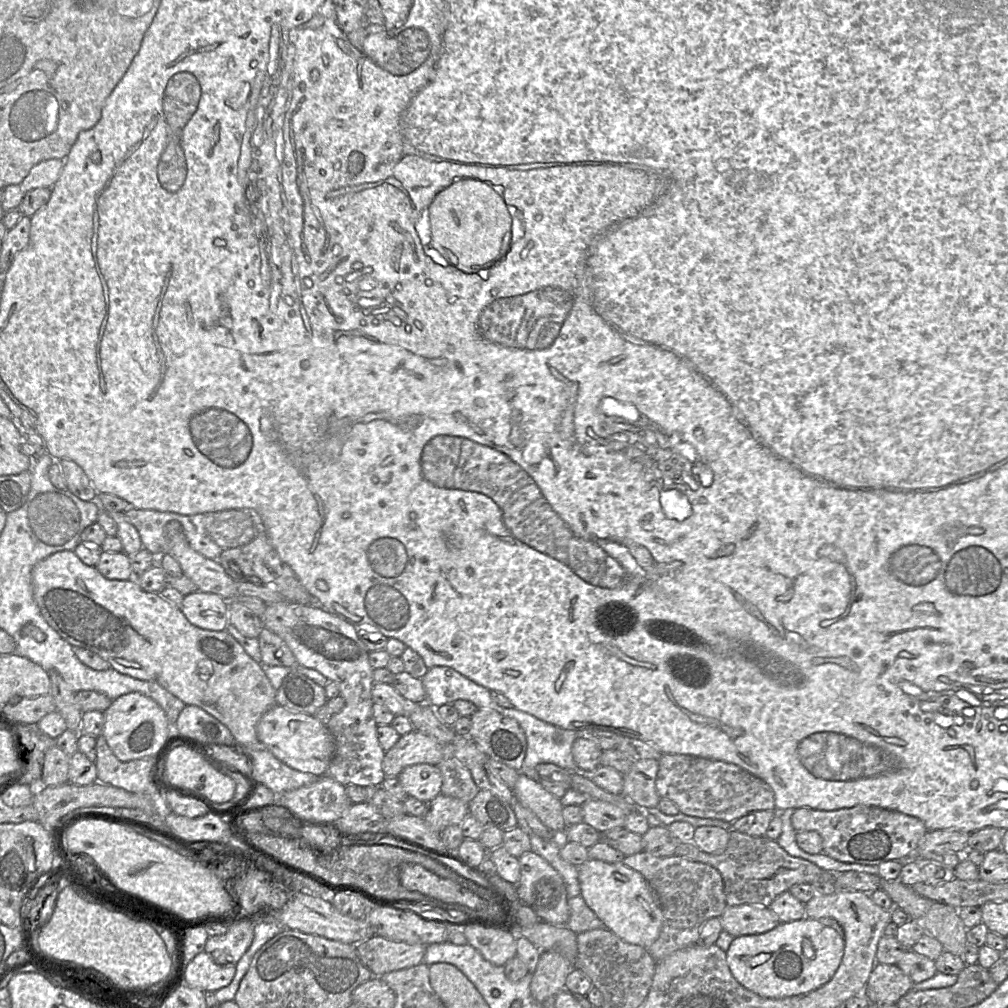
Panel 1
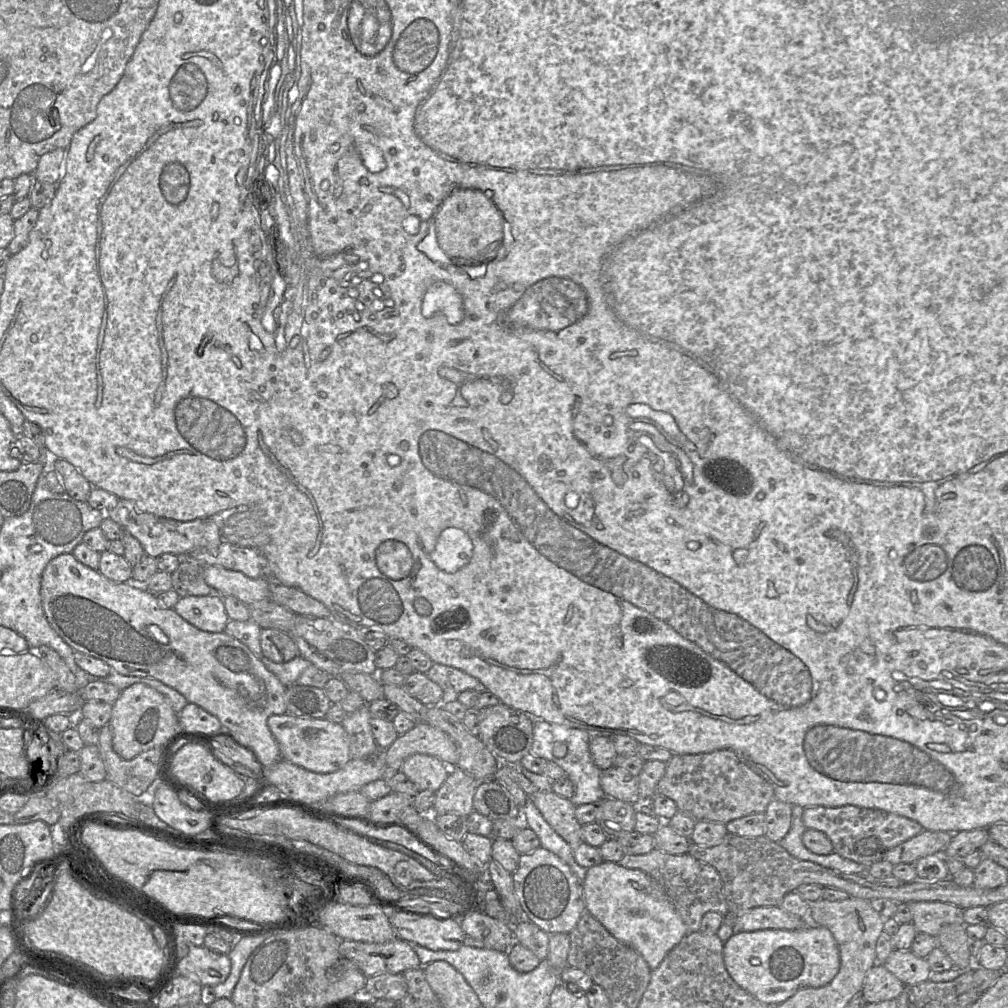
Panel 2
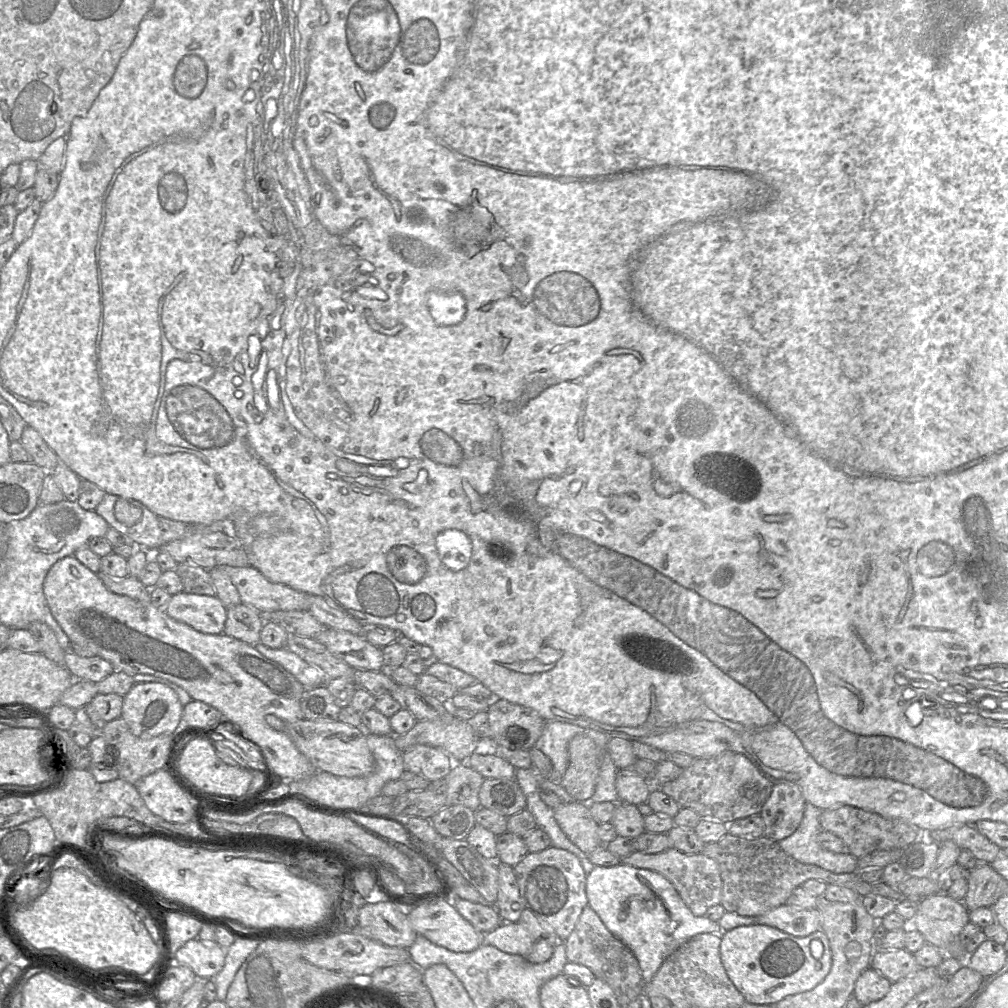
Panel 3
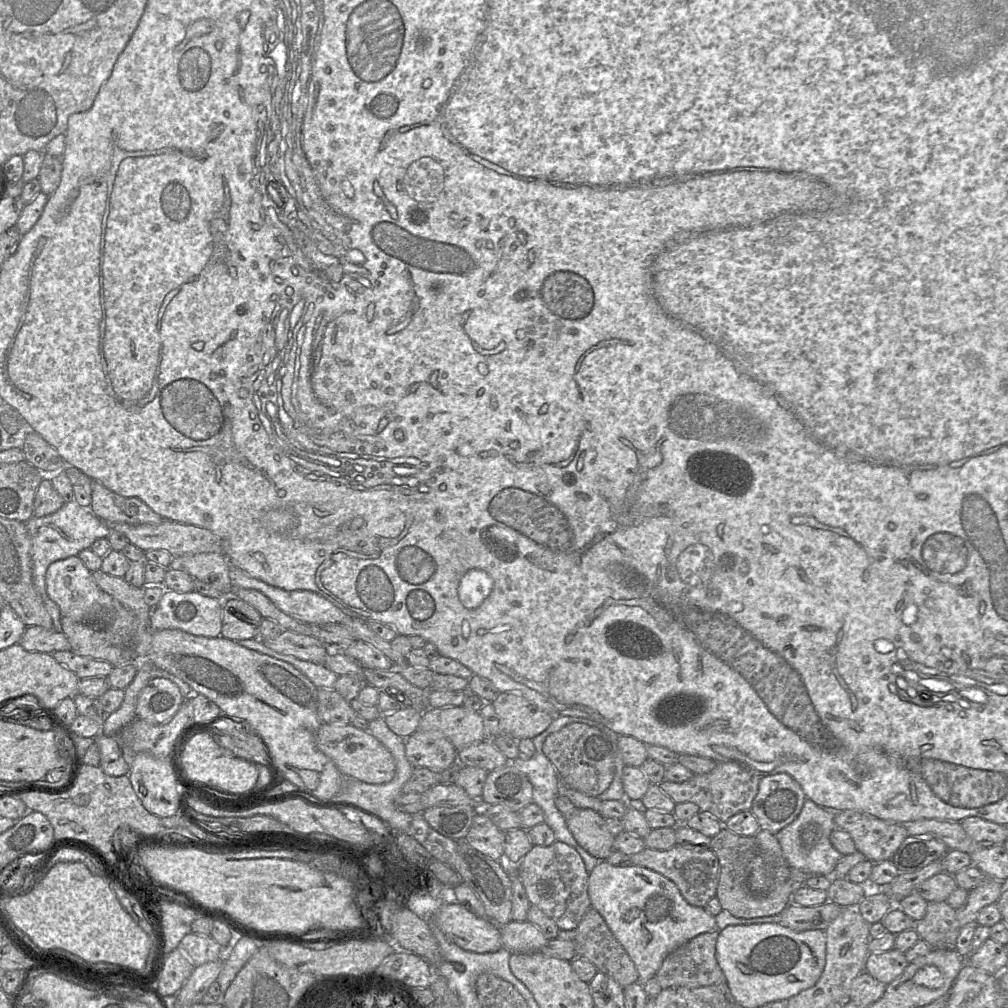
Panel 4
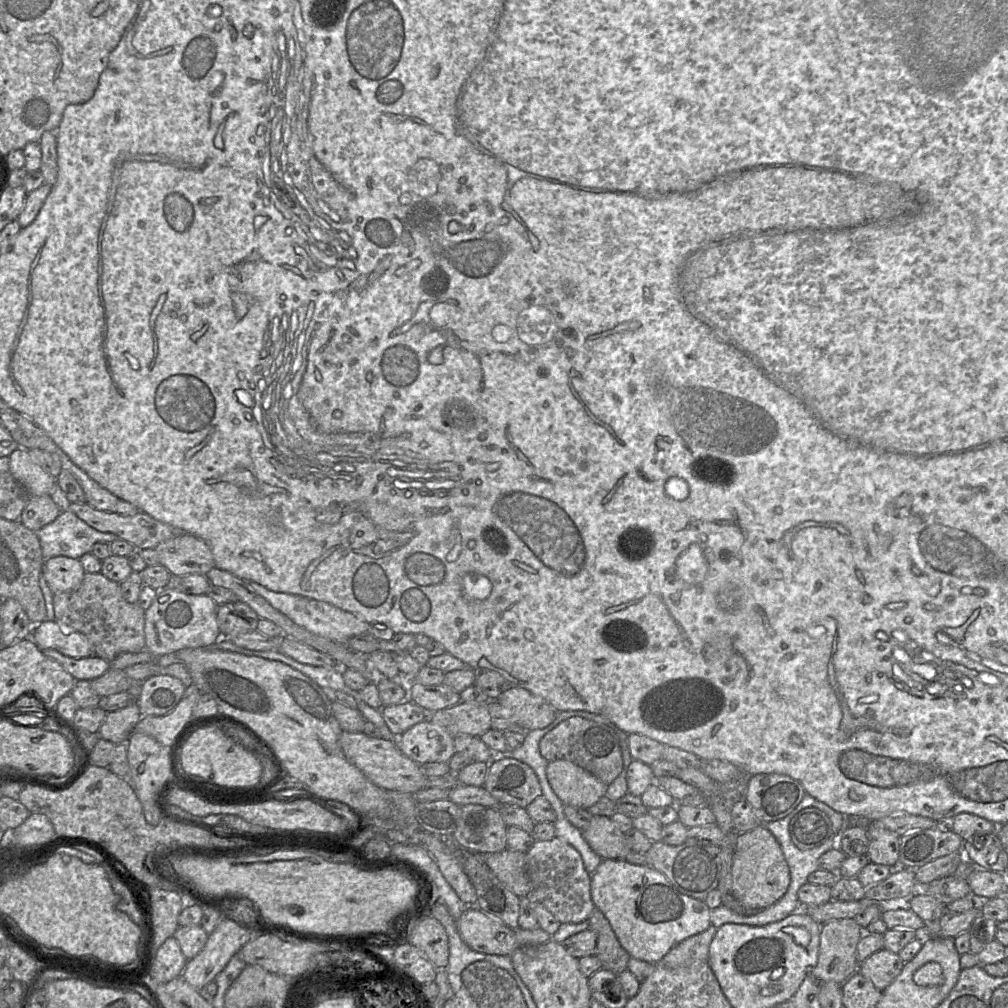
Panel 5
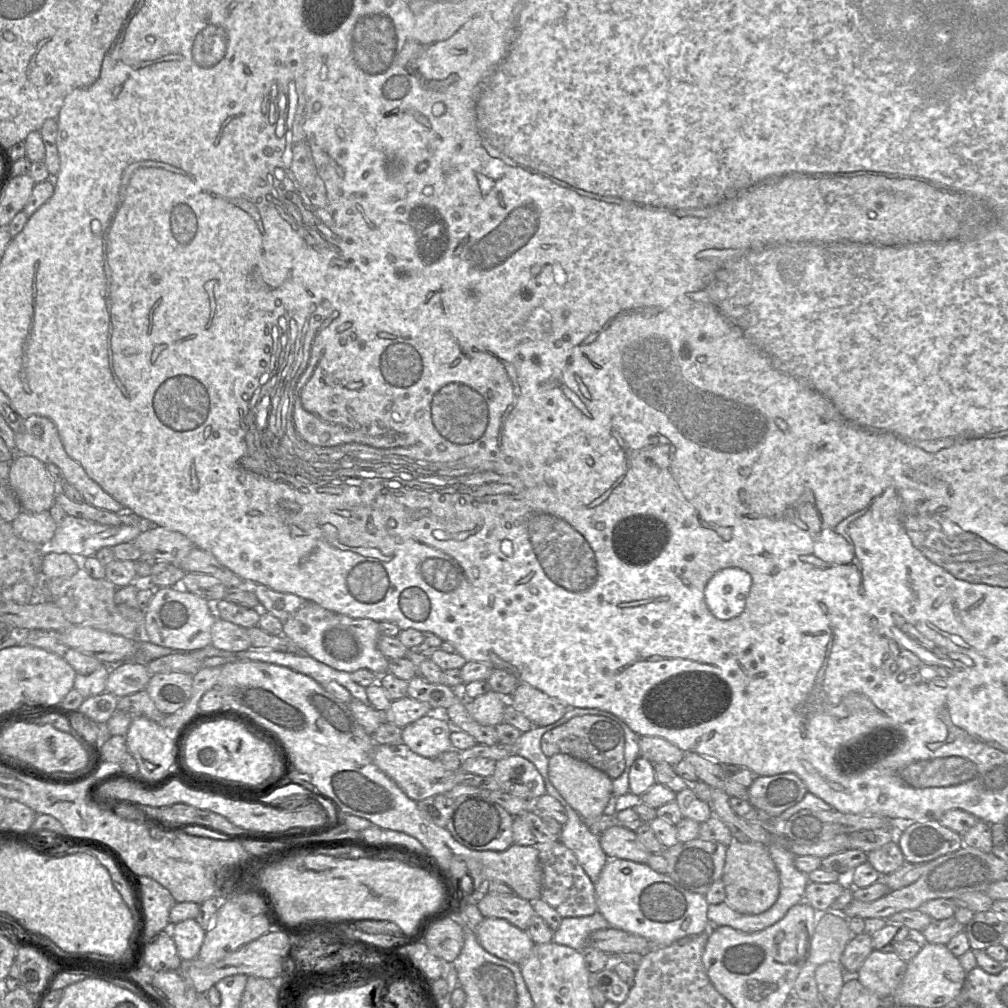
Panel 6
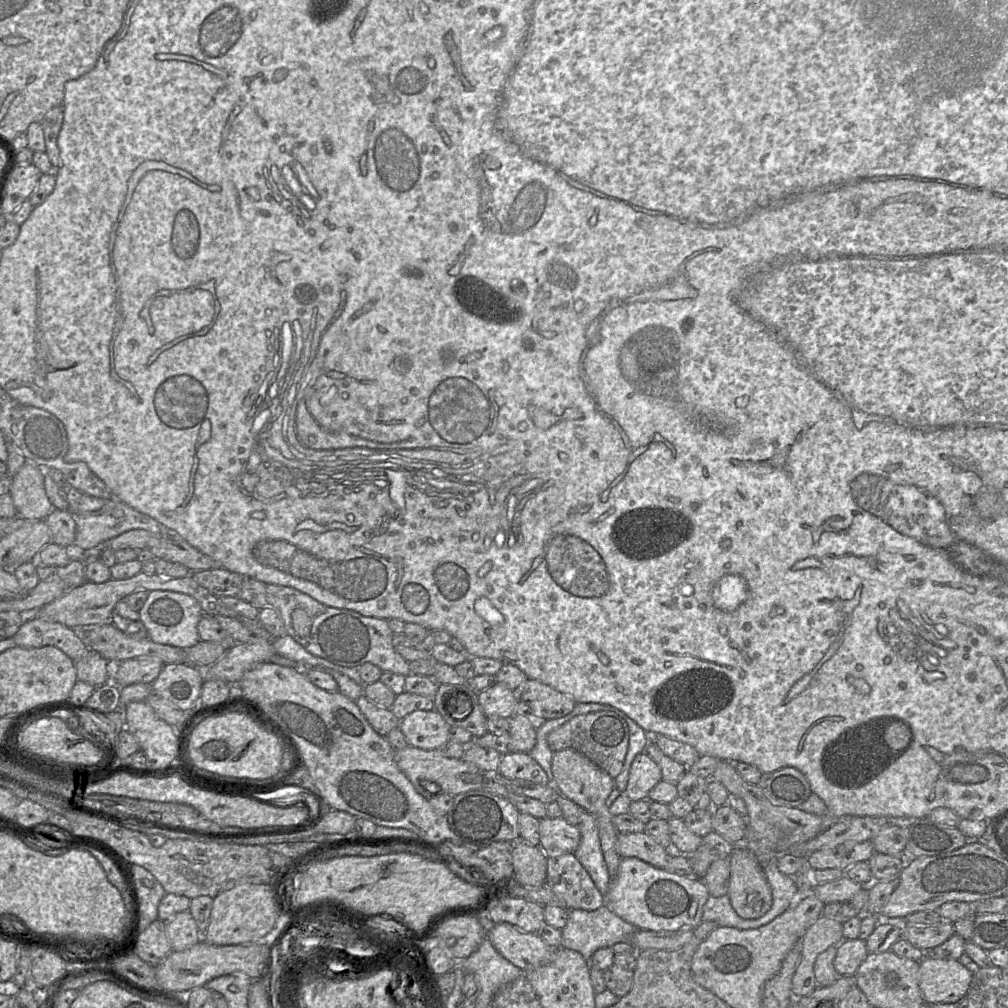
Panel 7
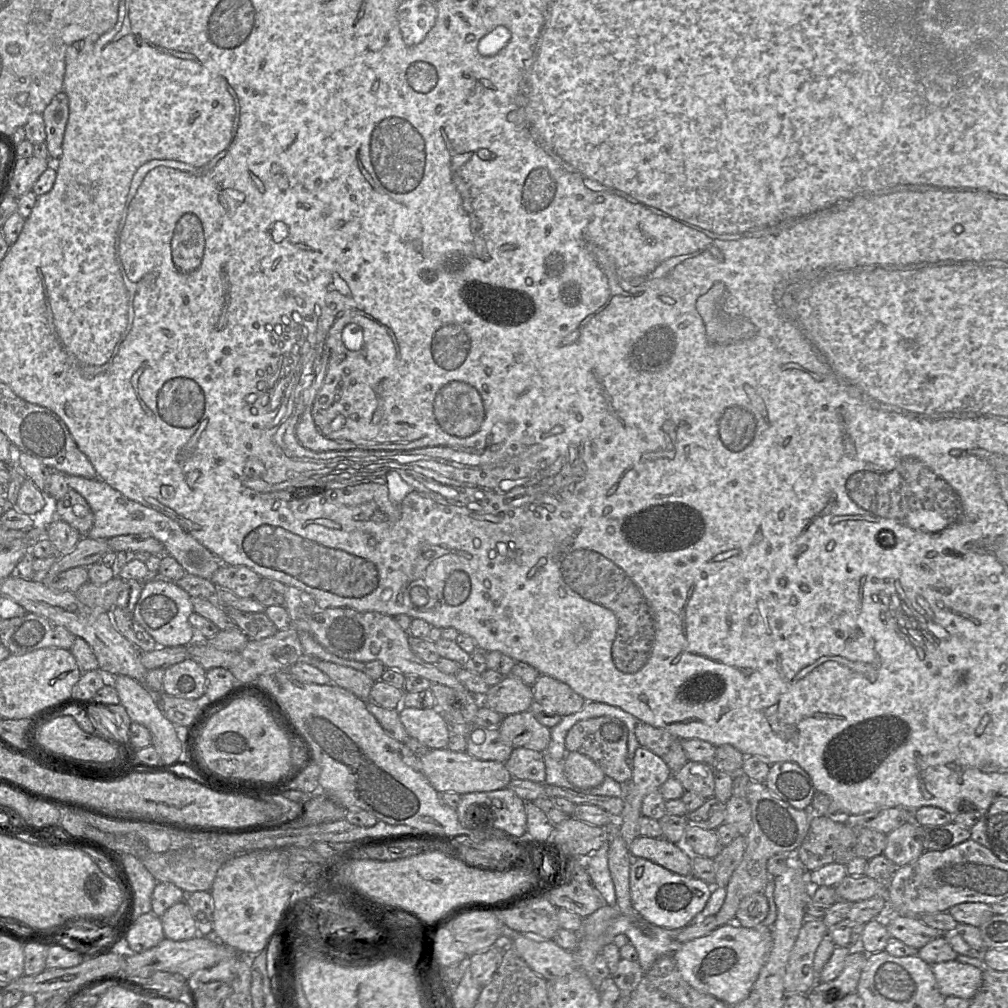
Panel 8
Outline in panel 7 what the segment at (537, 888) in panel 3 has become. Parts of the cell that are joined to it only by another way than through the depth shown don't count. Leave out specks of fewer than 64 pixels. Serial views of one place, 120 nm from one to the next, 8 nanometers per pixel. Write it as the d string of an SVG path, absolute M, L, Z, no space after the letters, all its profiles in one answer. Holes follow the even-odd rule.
M566 853L557 857L547 857L546 885L564 903L563 908L566 909L593 911L605 904L605 897L596 888L590 875L577 860L574 853Z

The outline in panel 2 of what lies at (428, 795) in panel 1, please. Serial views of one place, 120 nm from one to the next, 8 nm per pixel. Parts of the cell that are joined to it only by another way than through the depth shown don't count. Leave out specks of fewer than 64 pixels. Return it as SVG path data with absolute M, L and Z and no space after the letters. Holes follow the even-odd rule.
M416 753L404 760L401 771L419 791L437 791L448 777L450 768L436 756Z

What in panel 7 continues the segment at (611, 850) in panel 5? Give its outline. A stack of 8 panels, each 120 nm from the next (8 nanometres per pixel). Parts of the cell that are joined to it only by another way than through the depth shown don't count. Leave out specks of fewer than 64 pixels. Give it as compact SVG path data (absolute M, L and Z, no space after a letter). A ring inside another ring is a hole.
M644 832L619 833L616 851L621 858L635 857L664 870L669 860L669 851Z

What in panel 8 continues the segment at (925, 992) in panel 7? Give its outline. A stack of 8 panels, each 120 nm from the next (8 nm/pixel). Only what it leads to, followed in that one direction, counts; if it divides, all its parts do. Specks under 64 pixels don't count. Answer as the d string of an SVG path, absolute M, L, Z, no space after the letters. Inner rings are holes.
M951 960L932 965L938 988L945 997L955 996L970 1000L983 981L983 969Z

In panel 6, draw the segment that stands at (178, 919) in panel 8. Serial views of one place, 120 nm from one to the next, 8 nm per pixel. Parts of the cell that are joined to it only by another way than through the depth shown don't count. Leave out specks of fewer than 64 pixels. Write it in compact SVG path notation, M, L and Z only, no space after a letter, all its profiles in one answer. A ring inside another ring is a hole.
M187 919L171 925L170 933L183 961L192 961L198 957L206 932L196 919Z

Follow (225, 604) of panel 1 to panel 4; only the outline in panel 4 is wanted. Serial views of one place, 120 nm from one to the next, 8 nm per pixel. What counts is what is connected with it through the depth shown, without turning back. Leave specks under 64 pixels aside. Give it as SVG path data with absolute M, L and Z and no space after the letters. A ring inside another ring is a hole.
M165 590L157 606L150 615L150 629L160 631L165 629L176 629L194 636L217 638L221 636L222 630L223 601L201 595L192 591L177 593Z

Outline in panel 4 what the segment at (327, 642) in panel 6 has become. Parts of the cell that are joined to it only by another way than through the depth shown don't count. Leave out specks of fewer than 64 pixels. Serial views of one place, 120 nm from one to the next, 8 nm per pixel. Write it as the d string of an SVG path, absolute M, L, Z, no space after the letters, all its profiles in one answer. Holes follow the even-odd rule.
M232 568L234 588L258 590L281 611L306 624L343 624L347 616L323 596L308 590L287 591Z

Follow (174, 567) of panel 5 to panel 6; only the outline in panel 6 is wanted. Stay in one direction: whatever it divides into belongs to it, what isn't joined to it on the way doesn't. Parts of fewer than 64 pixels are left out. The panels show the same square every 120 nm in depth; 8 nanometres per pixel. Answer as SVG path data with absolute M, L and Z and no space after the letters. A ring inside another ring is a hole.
M155 526L141 532L132 543L140 552L152 554L157 561L178 567L195 545L183 534Z

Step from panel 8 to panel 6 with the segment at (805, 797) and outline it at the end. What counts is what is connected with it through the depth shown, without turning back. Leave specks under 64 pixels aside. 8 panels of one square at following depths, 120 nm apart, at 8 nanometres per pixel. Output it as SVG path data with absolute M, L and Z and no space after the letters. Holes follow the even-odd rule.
M795 773L757 776L748 788L748 801L767 817L777 817L803 799L808 789Z

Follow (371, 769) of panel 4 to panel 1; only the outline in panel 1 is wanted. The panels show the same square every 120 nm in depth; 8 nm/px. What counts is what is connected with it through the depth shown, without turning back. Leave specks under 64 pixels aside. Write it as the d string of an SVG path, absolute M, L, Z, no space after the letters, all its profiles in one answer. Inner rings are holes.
M276 704L261 717L256 734L262 747L269 749L291 768L317 776L326 775L334 755L335 742L327 726L313 715L293 712Z

